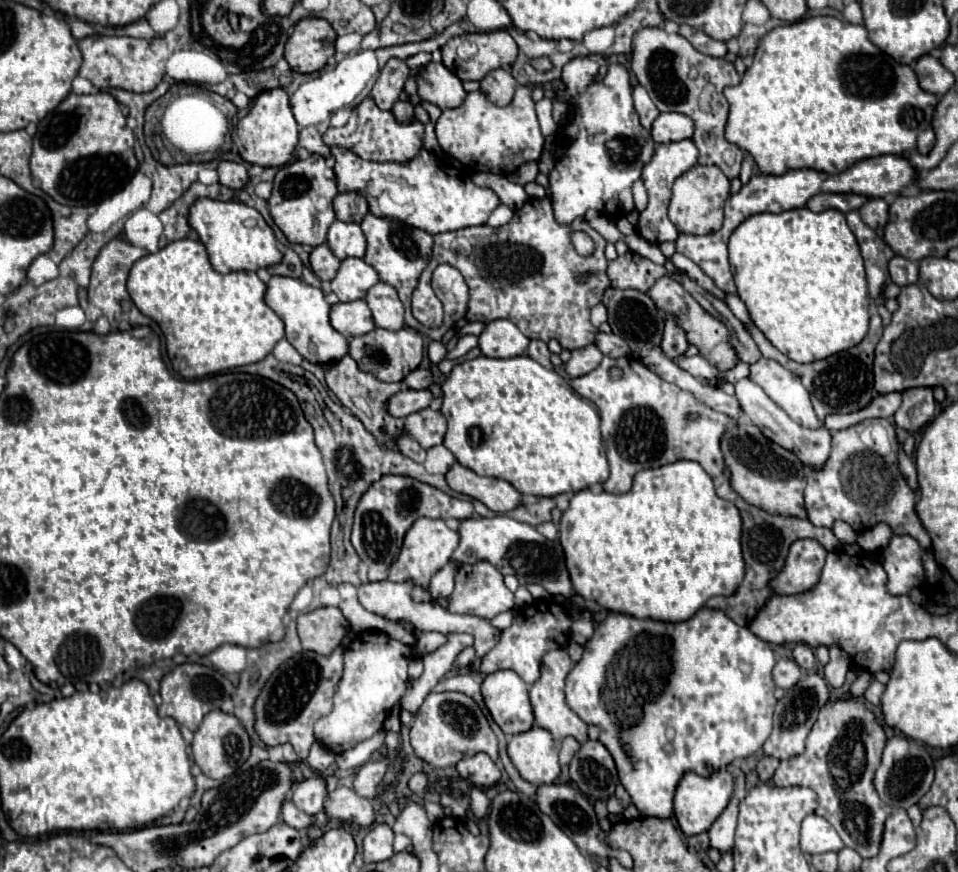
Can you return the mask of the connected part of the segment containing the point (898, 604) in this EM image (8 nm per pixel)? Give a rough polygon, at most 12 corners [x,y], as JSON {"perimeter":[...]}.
{"perimeter":[[830,551],[818,585],[748,625],[768,643],[842,647],[890,671],[942,619],[886,593],[878,561]]}

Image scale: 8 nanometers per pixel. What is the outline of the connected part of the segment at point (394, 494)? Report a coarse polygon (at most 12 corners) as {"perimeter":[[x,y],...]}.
{"perimeter":[[386,475],[356,505],[352,545],[382,581],[418,517],[468,519],[470,501]]}

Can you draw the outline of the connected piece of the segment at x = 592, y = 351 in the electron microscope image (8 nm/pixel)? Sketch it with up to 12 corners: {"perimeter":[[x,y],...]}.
{"perimeter":[[596,345],[574,349],[566,363],[568,377],[594,371],[602,361]]}

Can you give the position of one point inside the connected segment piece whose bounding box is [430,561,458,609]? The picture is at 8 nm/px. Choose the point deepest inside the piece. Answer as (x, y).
(442, 584)

